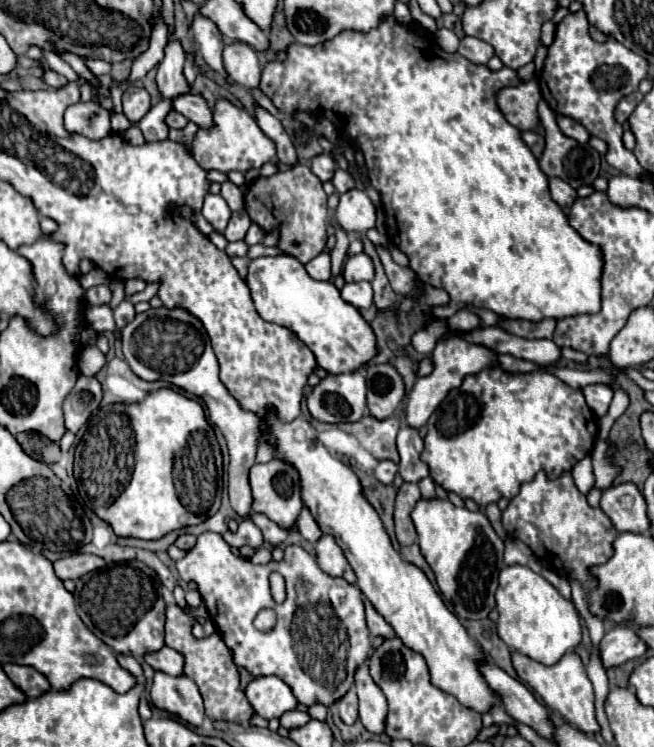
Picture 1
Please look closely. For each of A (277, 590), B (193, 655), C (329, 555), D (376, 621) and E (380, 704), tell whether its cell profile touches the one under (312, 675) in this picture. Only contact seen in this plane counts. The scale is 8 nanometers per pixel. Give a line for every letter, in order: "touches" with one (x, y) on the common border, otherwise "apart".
A: touches (269, 587)
B: touches (228, 649)
C: touches (331, 574)
D: touches (365, 619)
E: touches (355, 674)

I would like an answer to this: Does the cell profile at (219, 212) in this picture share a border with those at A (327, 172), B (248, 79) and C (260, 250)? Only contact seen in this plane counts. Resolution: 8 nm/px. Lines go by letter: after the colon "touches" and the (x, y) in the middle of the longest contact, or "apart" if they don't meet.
A: apart
B: apart
C: apart

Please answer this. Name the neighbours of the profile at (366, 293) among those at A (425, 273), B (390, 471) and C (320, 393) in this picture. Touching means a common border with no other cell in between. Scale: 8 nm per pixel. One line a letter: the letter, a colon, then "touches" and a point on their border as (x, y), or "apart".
A: apart
B: apart
C: apart

